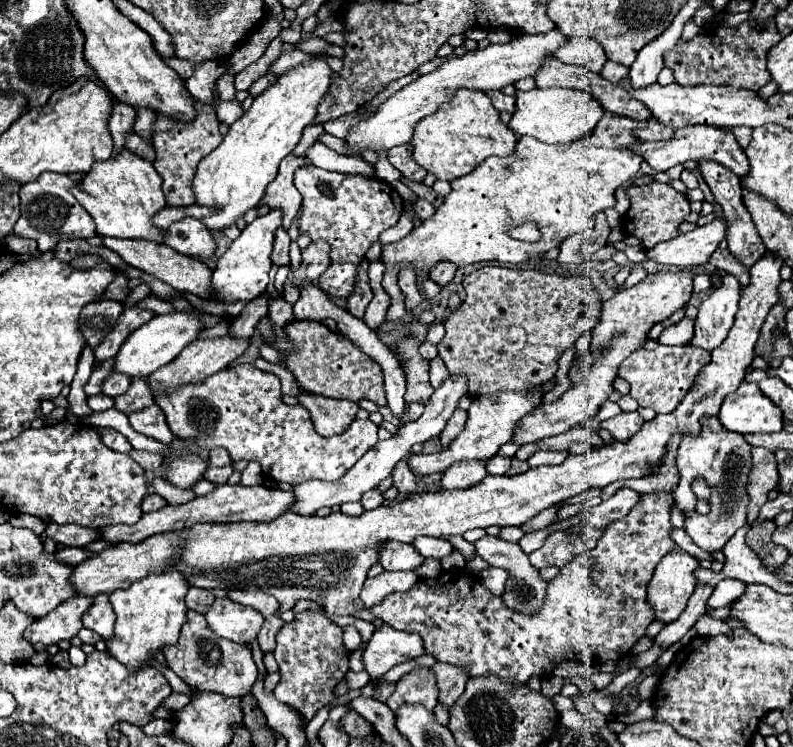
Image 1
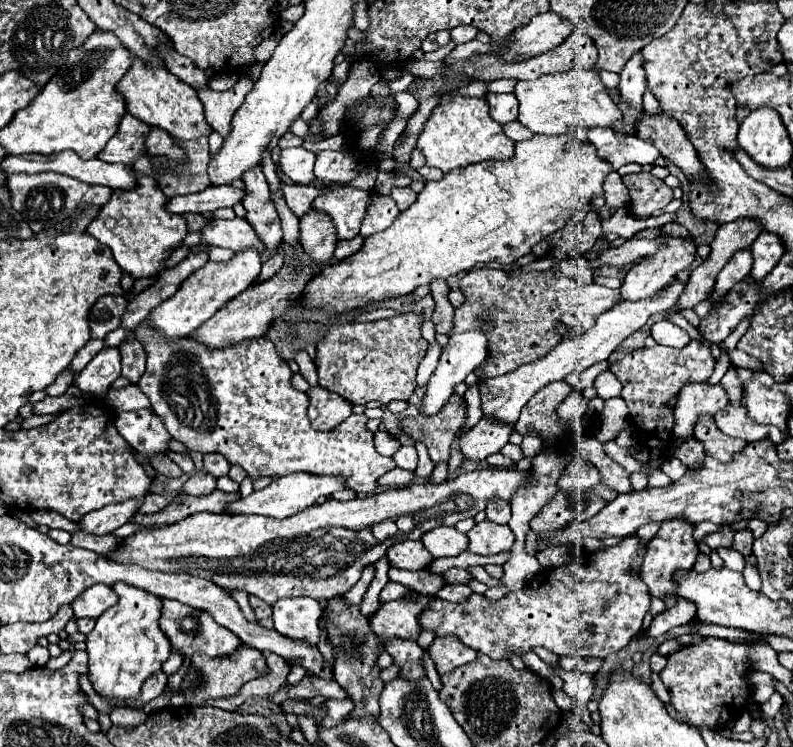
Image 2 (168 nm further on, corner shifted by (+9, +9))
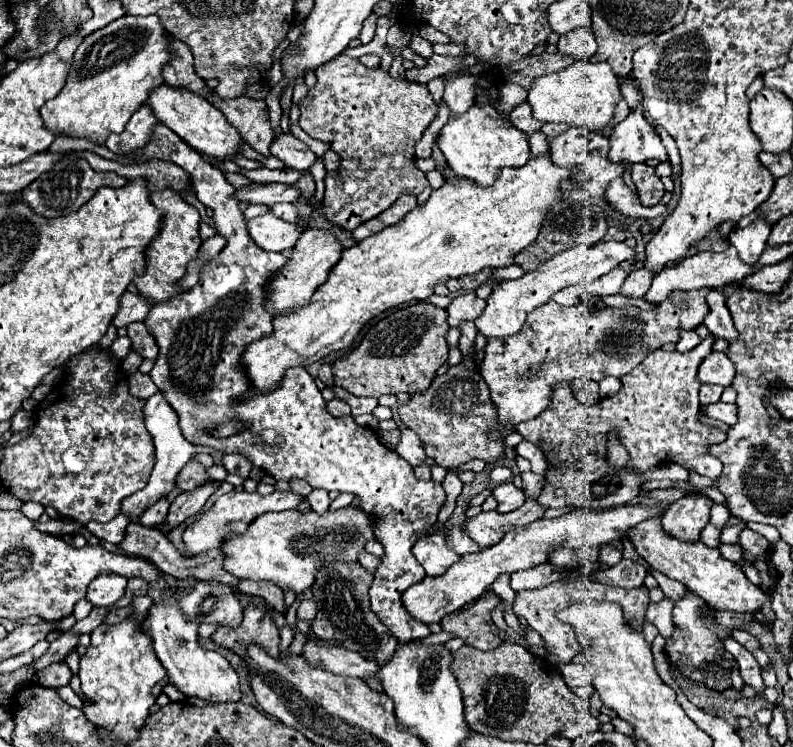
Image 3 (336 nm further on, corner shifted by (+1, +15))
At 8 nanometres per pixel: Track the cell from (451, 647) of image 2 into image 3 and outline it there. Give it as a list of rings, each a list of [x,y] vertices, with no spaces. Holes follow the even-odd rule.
[[[493,590],[485,592],[473,606],[463,612],[449,614],[441,620],[445,632],[453,632],[457,638],[463,638],[465,644],[479,650],[495,650],[501,644],[495,624],[491,620],[493,608],[497,608],[499,598]]]

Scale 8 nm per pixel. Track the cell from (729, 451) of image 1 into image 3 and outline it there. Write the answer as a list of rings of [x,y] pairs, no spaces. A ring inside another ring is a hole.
[[[711,352],[701,364],[699,364],[699,382],[701,384],[719,384],[723,388],[731,386],[735,368],[733,362],[723,352]]]

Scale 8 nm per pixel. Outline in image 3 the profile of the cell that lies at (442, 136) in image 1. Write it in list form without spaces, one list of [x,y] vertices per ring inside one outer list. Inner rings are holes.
[[[473,104],[465,114],[451,118],[443,126],[439,148],[449,166],[455,170],[455,174],[459,178],[471,180],[477,186],[493,184],[501,168],[505,166],[519,168],[531,158],[527,134],[513,128],[513,124],[509,124],[509,120],[505,120],[493,106],[477,106],[477,104]]]

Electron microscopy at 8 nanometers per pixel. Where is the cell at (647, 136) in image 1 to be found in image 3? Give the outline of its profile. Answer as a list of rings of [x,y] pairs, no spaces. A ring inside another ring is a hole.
[[[579,60],[571,66],[541,76],[533,82],[527,102],[533,108],[533,116],[543,122],[567,122],[573,126],[589,128],[589,130],[601,130],[609,124],[613,118],[615,106],[621,100],[619,80],[615,72],[605,62],[591,62],[591,60]]]

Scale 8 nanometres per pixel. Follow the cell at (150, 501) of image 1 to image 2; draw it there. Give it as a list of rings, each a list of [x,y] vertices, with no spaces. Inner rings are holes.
[[[149,492],[149,494],[145,494],[145,498],[143,498],[141,512],[143,512],[143,514],[153,514],[153,512],[159,512],[159,510],[163,510],[163,508],[165,508],[165,504],[167,504],[167,502],[169,502],[169,500],[167,500],[165,496],[155,494],[155,492]]]

